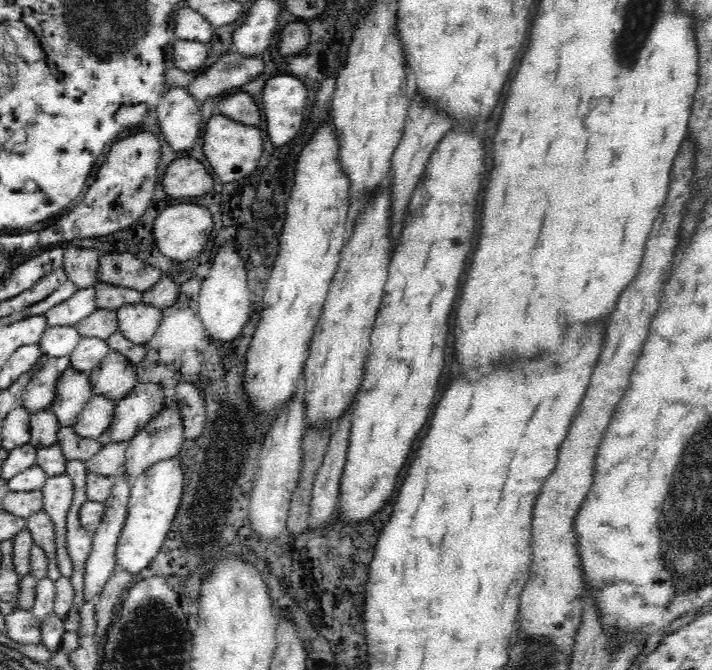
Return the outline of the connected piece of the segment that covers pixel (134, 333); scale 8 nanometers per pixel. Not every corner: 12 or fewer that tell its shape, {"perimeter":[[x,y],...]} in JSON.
{"perimeter":[[140,302],[120,306],[120,333],[144,345],[156,334],[162,309]]}

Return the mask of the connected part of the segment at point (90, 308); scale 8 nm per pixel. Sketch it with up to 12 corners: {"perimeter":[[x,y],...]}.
{"perimeter":[[79,289],[44,315],[50,326],[75,326],[96,309],[96,290]]}

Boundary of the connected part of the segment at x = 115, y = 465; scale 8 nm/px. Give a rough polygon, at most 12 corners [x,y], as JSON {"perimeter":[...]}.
{"perimeter":[[129,442],[104,445],[84,461],[88,472],[117,474]]}

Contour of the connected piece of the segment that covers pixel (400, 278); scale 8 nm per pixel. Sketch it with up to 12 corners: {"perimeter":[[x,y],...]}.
{"perimeter":[[444,134],[371,332],[338,510],[398,494],[444,370],[484,144]]}

